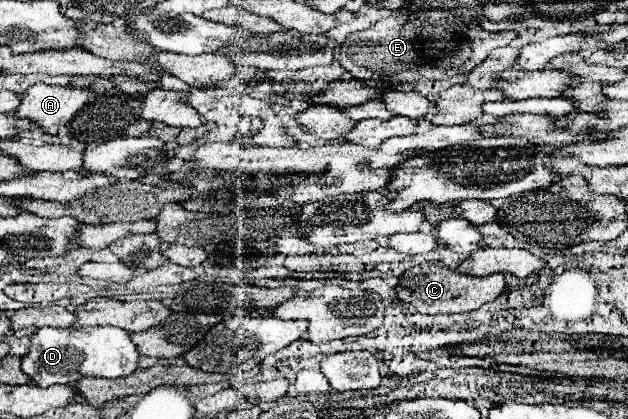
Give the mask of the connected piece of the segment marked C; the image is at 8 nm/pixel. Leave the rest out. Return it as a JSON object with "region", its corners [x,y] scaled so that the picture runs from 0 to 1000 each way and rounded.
{"region":[[[685,623],[678,632],[666,632],[650,642],[631,685],[634,714],[656,723],[662,742],[682,747],[682,752],[717,752],[717,747],[742,747],[768,733],[771,723],[787,718],[806,685],[803,656],[787,652],[777,661],[752,661],[752,656],[732,656],[720,642],[710,642],[697,623]]]}

